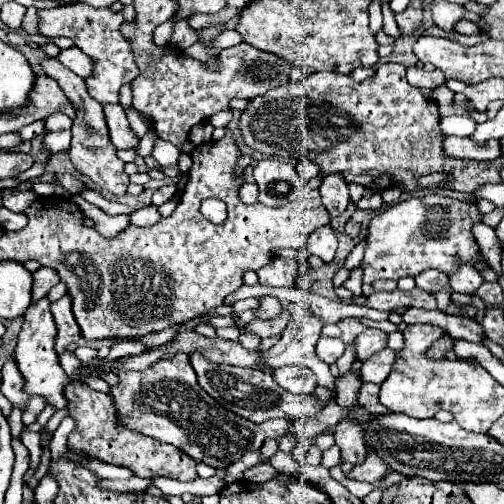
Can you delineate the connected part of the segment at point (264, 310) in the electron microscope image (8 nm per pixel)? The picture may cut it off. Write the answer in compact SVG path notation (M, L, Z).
M261 297L261 315L259 319L275 319L281 315L281 303L275 297Z

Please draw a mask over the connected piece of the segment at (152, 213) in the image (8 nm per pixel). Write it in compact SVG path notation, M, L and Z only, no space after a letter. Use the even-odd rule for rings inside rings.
M155 205L139 209L139 211L135 211L135 213L129 215L129 223L135 225L135 227L149 227L149 225L155 225L159 219L161 219L161 215L157 213Z

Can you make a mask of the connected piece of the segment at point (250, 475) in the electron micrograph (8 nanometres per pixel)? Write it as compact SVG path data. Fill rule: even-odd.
M269 462L267 463L260 463L250 469L248 469L244 473L244 480L250 483L264 483L272 478L274 478L277 472L273 467L270 465Z

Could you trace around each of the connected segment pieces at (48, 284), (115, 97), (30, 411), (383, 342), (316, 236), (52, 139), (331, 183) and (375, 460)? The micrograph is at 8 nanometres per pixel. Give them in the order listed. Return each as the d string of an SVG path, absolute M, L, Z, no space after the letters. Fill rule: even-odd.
M47 267L37 269L37 271L33 273L31 299L33 299L33 301L43 299L43 297L49 293L49 289L51 289L53 285L57 285L57 283L59 283L59 277L57 277L57 273L55 273L55 271L51 271L51 269L47 269Z
M71 3L71 5L53 7L53 9L39 9L37 19L39 19L41 35L69 37L93 61L93 73L85 79L85 87L89 95L103 105L119 103L119 89L125 83L131 83L139 75L129 41L119 31L123 23L123 15L111 9L93 9L85 3Z
M38 395L31 396L22 415L23 425L28 426L35 422L37 416L43 411L46 405L47 402L43 399L43 397Z
M365 329L355 341L355 359L365 361L369 359L373 353L377 353L379 349L387 347L387 335L379 329Z
M331 225L319 227L309 239L309 253L319 257L319 259L323 259L323 263L333 261L335 249L337 249L337 237L335 237Z
M59 131L59 133L47 133L43 139L43 151L57 155L59 151L65 151L71 141L71 131Z
M341 175L325 177L319 187L319 193L321 193L323 207L329 211L331 217L339 217L351 203L349 187Z
M369 449L369 451L367 451L367 457L365 457L365 463L355 465L347 477L357 479L357 481L369 481L369 483L373 483L373 481L381 479L387 471L389 471L389 467L381 461L381 457L377 457L377 455Z

